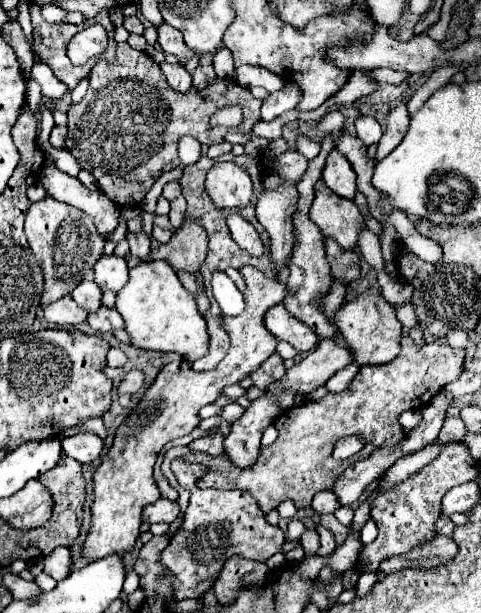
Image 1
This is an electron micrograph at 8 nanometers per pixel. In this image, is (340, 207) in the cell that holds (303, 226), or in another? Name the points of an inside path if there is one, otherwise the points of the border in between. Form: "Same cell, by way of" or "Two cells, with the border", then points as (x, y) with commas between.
Two cells, with the border (322, 180), (316, 184), (315, 198), (309, 211), (309, 217), (317, 227), (322, 229), (322, 234), (325, 237)

